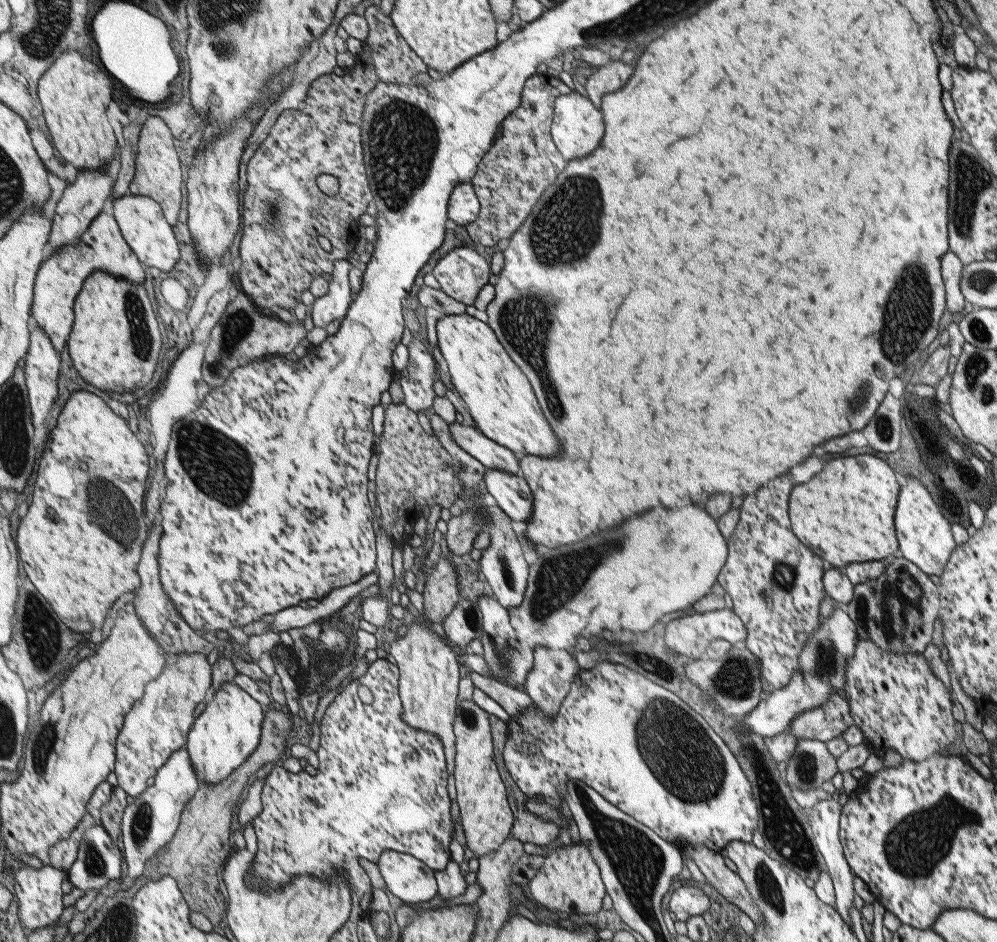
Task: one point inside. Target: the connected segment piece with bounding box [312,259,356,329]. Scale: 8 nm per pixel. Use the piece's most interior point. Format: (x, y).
(335, 306)

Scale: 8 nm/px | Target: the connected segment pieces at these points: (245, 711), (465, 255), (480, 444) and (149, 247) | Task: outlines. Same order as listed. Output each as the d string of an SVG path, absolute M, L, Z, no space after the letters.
M227 682L197 718L187 744L201 780L220 784L230 779L263 744L267 712L264 705L237 682Z
M456 246L437 262L432 271L434 278L440 283L440 290L446 295L454 298L458 303L466 306L472 306L480 292L480 289L488 283L491 270L490 264L484 256L481 256L475 249L475 246Z
M457 422L450 423L449 431L462 450L479 460L484 467L522 476L516 454L509 448L500 446L497 442L486 438L476 426L464 426Z
M126 195L116 199L115 215L126 240L144 264L158 267L164 272L172 272L176 268L176 264L182 260L182 250L174 232L174 225L168 220L165 208L160 201L151 196Z

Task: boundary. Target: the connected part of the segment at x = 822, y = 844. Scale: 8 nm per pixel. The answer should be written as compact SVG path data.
M836 798L827 799L824 801L818 801L812 808L808 808L806 811L809 816L809 823L811 824L812 830L815 834L815 842L817 849L823 854L827 872L833 880L833 887L835 890L835 907L839 913L842 913L843 919L848 924L852 924L850 921L850 908L854 905L854 896L856 891L854 890L855 874L852 873L852 869L846 860L841 840L839 839L839 828L840 828L840 817L841 817L841 806L835 806L837 803Z

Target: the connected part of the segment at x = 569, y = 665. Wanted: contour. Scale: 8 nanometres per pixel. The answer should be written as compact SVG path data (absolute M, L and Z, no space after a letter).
M539 646L532 657L533 666L523 690L545 715L554 716L581 668L567 650Z

